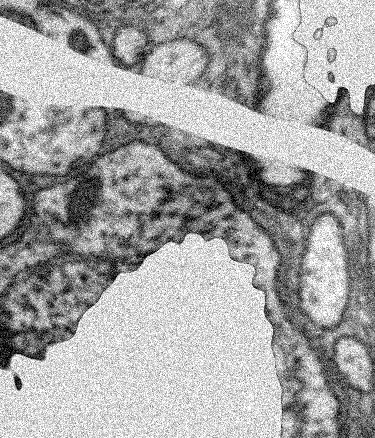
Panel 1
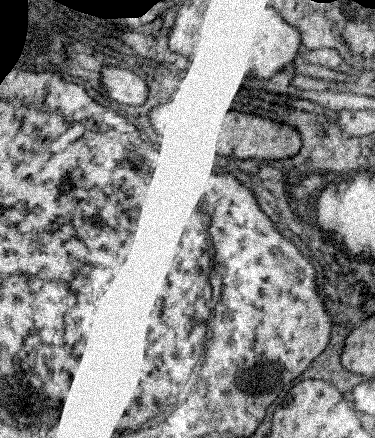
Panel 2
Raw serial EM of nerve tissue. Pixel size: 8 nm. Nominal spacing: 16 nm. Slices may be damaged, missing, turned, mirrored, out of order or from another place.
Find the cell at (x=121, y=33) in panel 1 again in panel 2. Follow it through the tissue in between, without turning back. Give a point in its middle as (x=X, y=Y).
(x=374, y=397)

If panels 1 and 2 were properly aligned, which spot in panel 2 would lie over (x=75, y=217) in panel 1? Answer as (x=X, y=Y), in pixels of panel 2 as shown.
(x=237, y=382)

